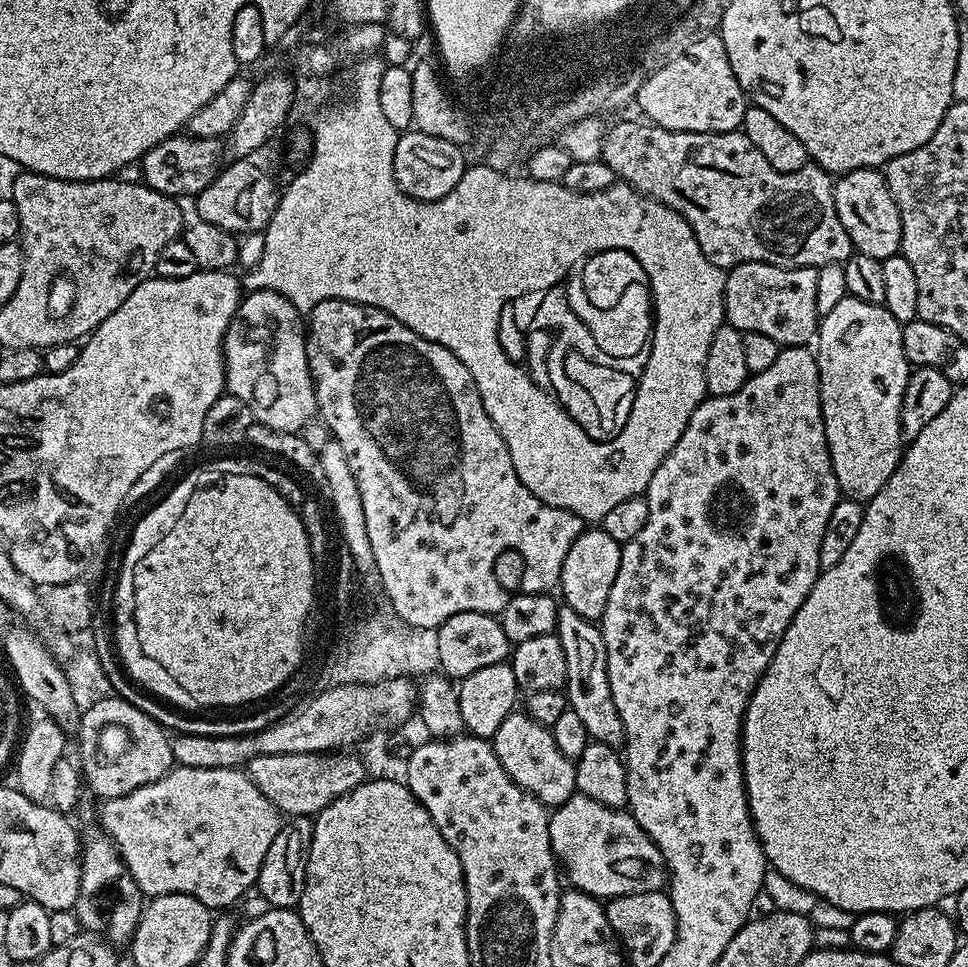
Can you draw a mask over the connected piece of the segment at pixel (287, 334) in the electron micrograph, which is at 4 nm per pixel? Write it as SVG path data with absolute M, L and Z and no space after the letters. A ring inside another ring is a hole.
M274 290L248 292L241 299L238 310L224 335L224 382L227 391L242 398L250 406L252 419L278 432L303 433L314 420L316 407L316 387L310 374L306 354L306 324L302 313L282 294Z

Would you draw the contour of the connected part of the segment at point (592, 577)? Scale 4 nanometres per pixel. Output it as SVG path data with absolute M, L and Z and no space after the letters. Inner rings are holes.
M588 526L574 538L574 546L570 546L566 554L566 562L562 562L562 574L558 585L559 595L564 595L563 603L574 614L582 614L582 618L593 622L604 619L606 598L610 598L610 589L614 586L614 578L618 578L618 566L622 562L622 546L606 534L602 526Z

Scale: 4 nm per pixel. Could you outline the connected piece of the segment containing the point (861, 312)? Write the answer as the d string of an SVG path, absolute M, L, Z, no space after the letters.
M846 295L830 314L822 317L814 337L816 365L820 375L820 409L826 430L828 453L834 478L847 499L867 502L886 486L890 474L900 465L904 435L900 429L902 398L910 375L910 365L902 350L902 325L883 304L862 302Z

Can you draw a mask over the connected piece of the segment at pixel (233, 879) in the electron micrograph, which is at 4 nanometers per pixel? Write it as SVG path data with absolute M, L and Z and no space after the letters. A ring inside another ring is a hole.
M176 766L165 776L158 778L158 782L150 782L150 786L138 786L138 790L126 794L122 798L105 800L99 806L101 807L100 824L104 827L101 828L103 835L116 845L116 851L123 858L134 882L140 887L141 893L145 897L151 898L162 894L190 894L194 898L198 898L198 902L202 902L206 907L213 910L230 907L247 888L251 889L255 885L262 866L262 858L266 858L266 850L270 850L270 842L274 842L282 823L281 812L272 805L270 798L266 798L266 794L262 794L262 790L258 790L258 786L254 786L254 782L249 778L247 771L240 768L202 770L201 768Z

